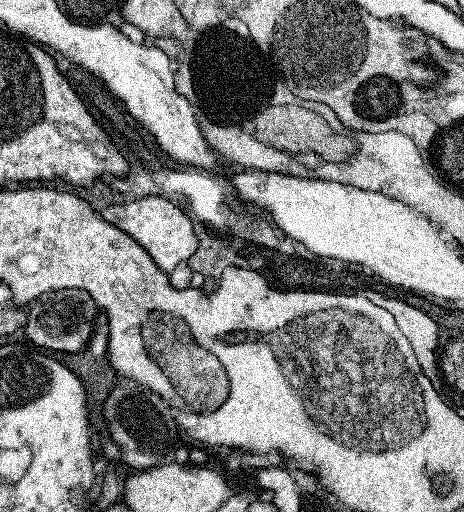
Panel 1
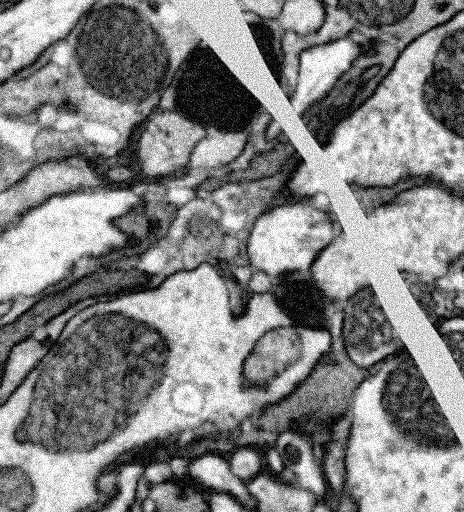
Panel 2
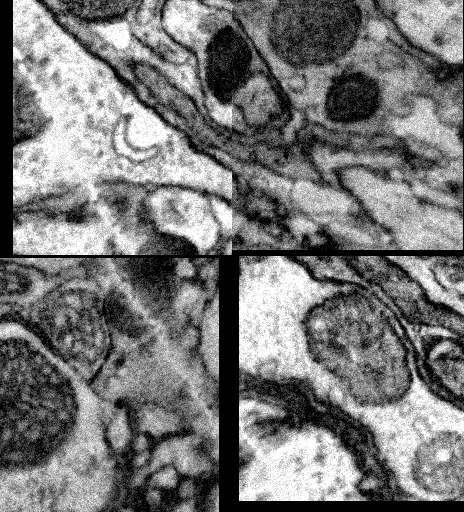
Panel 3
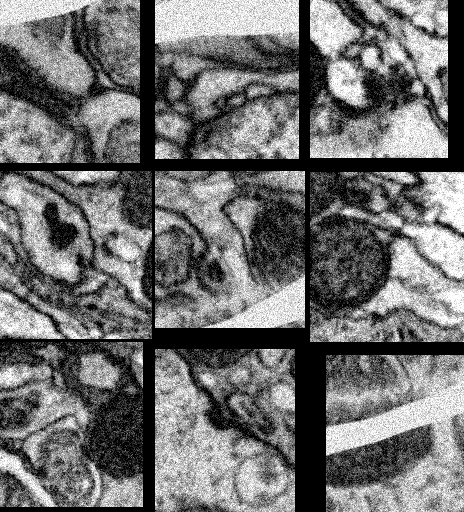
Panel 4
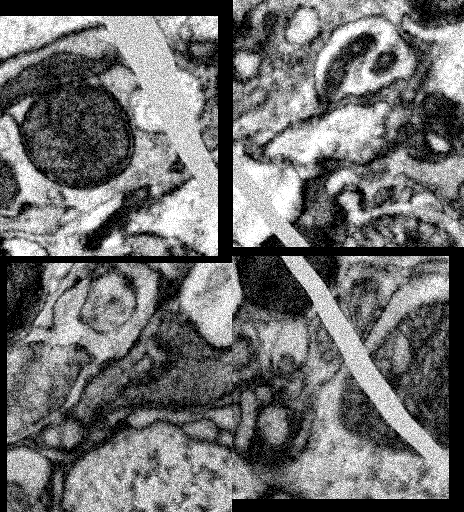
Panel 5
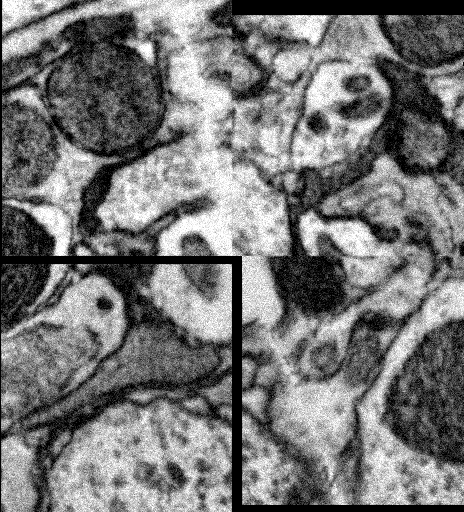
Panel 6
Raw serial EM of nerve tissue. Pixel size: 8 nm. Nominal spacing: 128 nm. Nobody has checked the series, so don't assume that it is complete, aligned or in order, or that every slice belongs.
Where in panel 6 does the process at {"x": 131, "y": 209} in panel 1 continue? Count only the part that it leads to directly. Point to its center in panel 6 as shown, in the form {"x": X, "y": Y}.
{"x": 236, "y": 205}

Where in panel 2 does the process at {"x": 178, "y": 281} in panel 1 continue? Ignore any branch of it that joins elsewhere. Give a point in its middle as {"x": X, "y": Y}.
{"x": 260, "y": 282}

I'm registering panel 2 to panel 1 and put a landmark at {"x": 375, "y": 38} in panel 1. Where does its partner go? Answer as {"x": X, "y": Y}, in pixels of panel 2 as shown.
{"x": 72, "y": 49}

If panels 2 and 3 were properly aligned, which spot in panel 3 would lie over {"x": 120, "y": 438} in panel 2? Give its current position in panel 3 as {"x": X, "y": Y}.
{"x": 331, "y": 409}

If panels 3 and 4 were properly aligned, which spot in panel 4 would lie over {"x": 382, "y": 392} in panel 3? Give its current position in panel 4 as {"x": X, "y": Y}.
{"x": 70, "y": 77}

